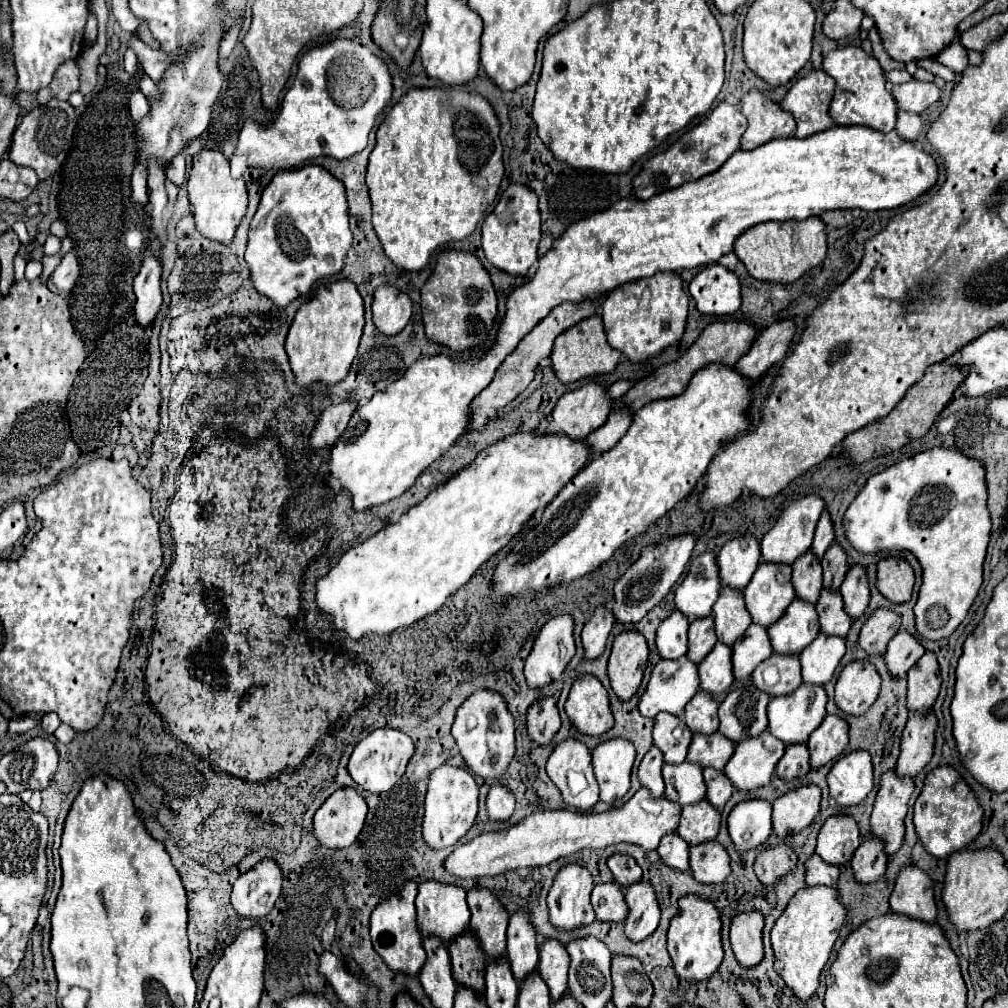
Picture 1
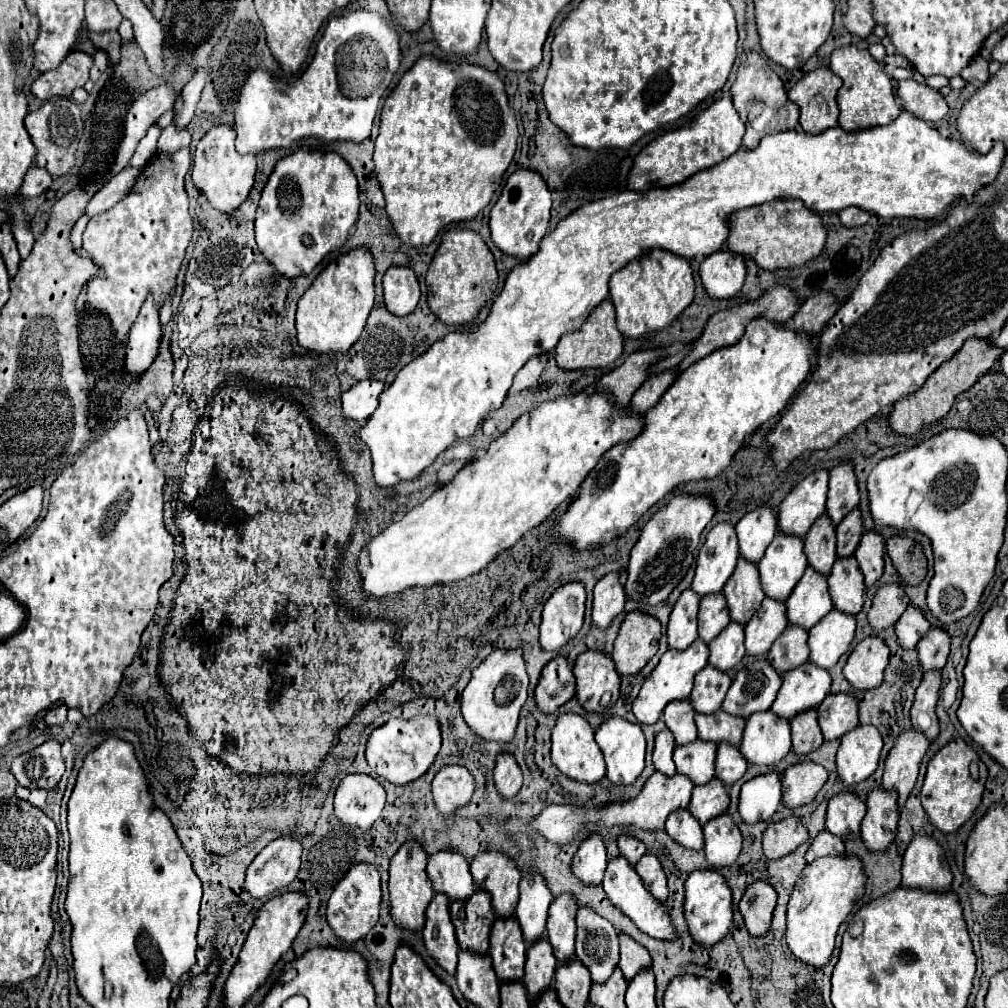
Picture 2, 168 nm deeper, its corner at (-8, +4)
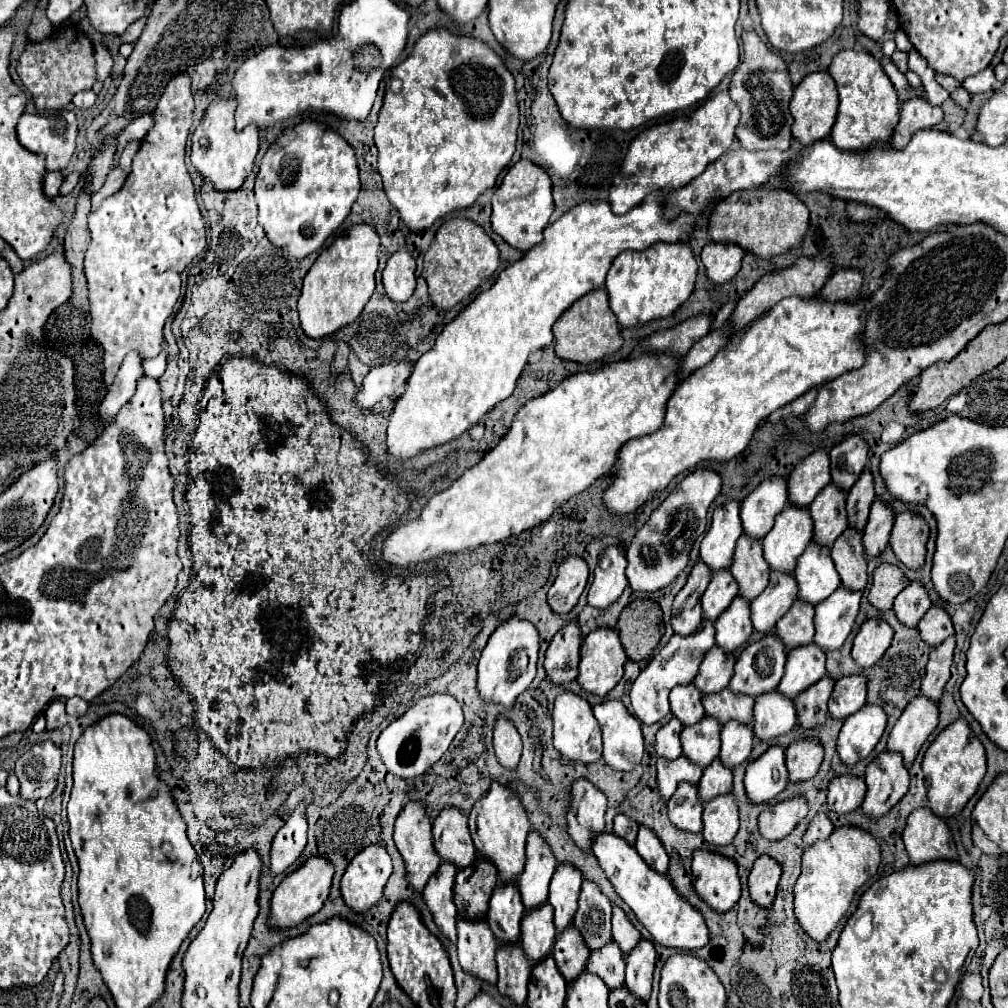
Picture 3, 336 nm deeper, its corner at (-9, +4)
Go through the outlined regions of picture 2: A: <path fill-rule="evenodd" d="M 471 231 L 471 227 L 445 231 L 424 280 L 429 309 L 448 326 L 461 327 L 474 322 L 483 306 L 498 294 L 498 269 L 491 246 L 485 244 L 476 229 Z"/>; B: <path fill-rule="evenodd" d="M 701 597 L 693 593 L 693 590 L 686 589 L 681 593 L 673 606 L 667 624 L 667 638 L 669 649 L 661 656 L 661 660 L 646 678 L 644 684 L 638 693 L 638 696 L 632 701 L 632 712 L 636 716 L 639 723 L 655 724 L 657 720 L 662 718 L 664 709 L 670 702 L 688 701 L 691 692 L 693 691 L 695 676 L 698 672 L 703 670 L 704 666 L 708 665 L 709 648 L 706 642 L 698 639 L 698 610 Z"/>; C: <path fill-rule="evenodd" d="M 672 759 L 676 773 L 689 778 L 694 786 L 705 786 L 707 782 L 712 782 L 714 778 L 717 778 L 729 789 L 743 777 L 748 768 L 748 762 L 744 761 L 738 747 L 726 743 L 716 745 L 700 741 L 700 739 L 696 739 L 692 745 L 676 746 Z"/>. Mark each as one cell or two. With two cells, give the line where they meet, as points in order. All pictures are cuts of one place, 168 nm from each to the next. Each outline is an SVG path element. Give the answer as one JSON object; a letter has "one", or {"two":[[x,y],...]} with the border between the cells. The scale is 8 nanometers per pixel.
{"A":"one","B":{"two":[[697,639],[685,649],[669,648]]},"C":{"two":[[718,745],[715,752],[714,777]]}}

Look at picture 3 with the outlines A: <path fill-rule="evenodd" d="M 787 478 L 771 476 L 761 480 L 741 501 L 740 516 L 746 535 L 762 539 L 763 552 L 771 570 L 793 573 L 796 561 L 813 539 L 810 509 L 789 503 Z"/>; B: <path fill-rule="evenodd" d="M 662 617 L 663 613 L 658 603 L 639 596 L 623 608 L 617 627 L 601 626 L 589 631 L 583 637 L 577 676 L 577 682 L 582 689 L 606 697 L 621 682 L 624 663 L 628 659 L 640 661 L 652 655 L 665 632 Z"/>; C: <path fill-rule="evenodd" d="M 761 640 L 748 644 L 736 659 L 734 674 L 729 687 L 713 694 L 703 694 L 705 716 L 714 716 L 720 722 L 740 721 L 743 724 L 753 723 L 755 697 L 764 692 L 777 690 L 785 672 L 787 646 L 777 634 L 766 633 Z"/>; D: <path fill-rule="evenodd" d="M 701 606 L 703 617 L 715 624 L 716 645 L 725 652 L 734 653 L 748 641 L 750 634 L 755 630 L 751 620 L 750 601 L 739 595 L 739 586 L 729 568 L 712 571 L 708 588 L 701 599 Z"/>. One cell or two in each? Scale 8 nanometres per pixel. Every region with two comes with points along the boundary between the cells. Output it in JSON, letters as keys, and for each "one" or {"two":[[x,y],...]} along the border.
{"A":{"two":[[788,502],[775,516],[773,525],[762,539]]},"B":{"two":[[617,627],[618,637],[628,658]]},"C":{"two":[[729,686],[736,693],[746,693],[754,697]]},"D":{"two":[[738,594],[726,608],[714,622]]}}

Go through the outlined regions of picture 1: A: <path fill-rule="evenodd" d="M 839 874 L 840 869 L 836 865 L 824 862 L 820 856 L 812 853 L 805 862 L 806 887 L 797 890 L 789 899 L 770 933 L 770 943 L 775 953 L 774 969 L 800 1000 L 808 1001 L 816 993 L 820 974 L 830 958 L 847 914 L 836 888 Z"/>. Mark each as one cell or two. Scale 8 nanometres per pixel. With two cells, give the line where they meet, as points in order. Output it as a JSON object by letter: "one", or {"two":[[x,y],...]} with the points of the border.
{"A":{"two":[[806,886],[817,884],[835,886]]}}

